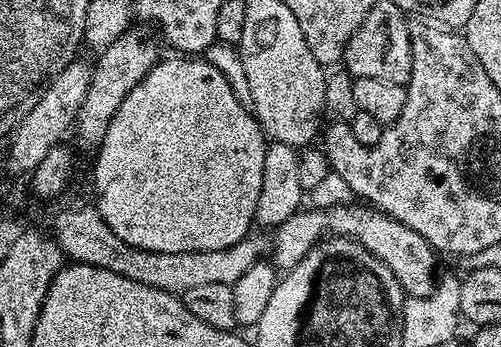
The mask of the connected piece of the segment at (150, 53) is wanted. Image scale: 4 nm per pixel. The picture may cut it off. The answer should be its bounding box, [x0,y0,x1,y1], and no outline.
[75,30,159,150]

